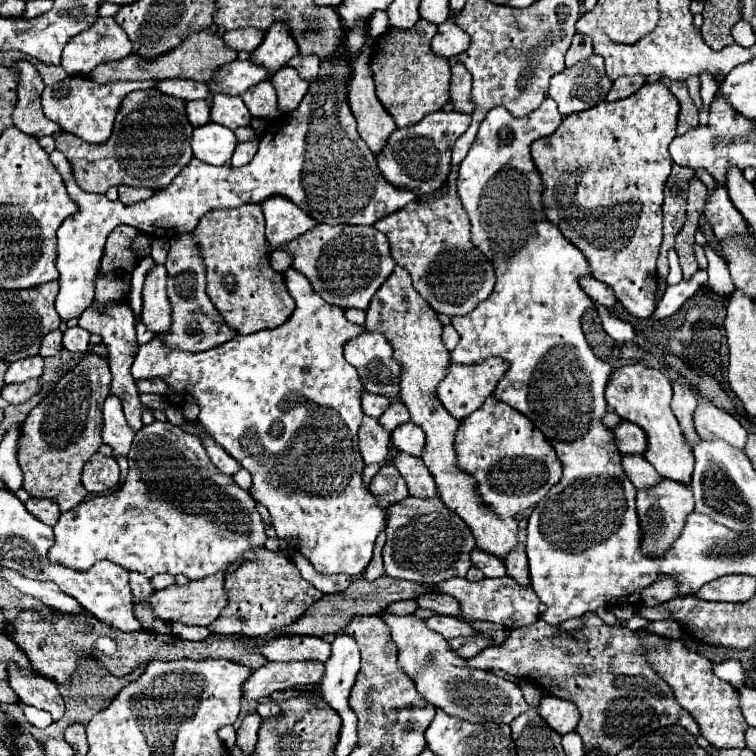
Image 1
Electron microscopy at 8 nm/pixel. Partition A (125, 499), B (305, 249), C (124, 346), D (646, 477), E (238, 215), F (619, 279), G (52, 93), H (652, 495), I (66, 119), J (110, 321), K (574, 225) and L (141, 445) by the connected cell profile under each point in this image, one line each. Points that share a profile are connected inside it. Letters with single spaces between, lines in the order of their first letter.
A L
B
C J
D
E
F K
G I
H

